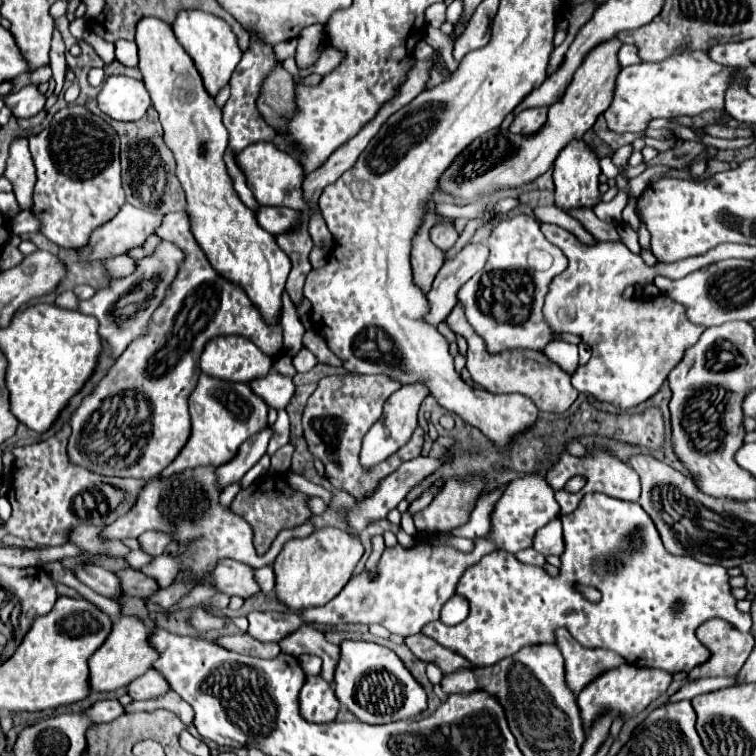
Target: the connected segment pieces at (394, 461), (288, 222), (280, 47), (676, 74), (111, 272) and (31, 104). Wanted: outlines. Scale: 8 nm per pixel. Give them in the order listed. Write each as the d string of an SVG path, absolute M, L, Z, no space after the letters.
M349 375L349 377L325 377L319 381L317 391L309 397L305 413L303 413L303 435L307 439L309 453L325 465L325 477L331 481L333 487L347 491L355 501L361 497L369 497L373 489L383 481L385 475L393 473L403 462L421 455L423 447L423 429L418 426L409 442L391 455L387 460L373 469L363 469L359 461L361 439L371 429L373 421L381 417L383 405L393 391L397 391L397 381L389 377L377 375Z
M259 207L255 211L255 217L267 233L277 237L285 233L285 229L293 229L293 225L297 225L299 213L287 207Z
M292 39L283 41L281 43L278 43L277 45L274 46L274 52L276 54L277 60L279 62L282 62L284 59L288 57L293 57L295 55L297 47L297 40Z
M685 51L667 57L667 61L659 63L641 63L623 68L617 76L613 101L609 111L605 111L607 127L615 133L643 133L647 123L657 117L675 119L681 115L699 115L707 109L723 109L725 89L729 89L729 69L725 65L717 65L707 51Z
M125 253L102 261L102 265L105 265L105 269L107 269L107 277L109 277L109 279L117 279L117 277L125 277L125 275L133 273L136 260L132 259Z
M27 85L27 87L19 89L17 93L11 93L4 103L11 109L13 117L29 119L45 107L45 95L41 95L35 85Z

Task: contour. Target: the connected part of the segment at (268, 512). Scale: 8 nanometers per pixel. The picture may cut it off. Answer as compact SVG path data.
M273 473L273 475L261 475L249 487L241 489L231 503L231 509L241 517L245 517L245 521L253 527L253 535L255 535L253 543L255 543L257 555L265 555L279 531L293 529L313 515L311 509L307 507L307 501L309 501L309 495L295 491L287 483L285 473Z

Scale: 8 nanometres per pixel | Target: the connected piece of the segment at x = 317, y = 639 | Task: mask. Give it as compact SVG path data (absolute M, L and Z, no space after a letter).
M301 625L301 629L297 629L295 633L291 633L289 637L283 637L283 641L279 641L281 651L289 653L289 655L317 655L323 659L321 665L321 677L325 681L329 681L329 685L333 685L333 671L337 665L337 659L340 657L340 647L329 643L324 633L313 629L311 625Z

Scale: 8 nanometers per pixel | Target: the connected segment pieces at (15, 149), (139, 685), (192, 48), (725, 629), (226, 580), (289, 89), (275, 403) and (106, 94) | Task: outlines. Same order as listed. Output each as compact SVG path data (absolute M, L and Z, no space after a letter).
M15 139L11 145L5 177L13 183L13 193L19 209L29 209L33 205L35 167L29 153L27 139Z
M149 669L145 675L133 679L127 685L127 695L131 699L151 699L151 697L159 697L167 691L169 691L169 683L155 669Z
M197 9L181 11L173 23L173 31L175 31L175 37L181 43L181 47L185 47L185 51L189 53L189 57L197 65L197 71L201 73L207 93L211 97L215 97L229 83L231 73L235 71L235 67L243 55L241 49L237 47L235 33L231 31L231 27L223 19L219 19L211 13L201 13Z
M717 617L697 627L697 639L709 647L711 659L689 671L687 677L735 677L755 647L751 633L739 633L727 621Z
M233 559L219 561L217 567L205 579L211 581L221 593L225 593L229 597L237 595L241 599L249 599L249 597L261 593L253 567L233 561Z
M277 65L269 77L265 77L265 85L261 85L261 97L257 99L257 109L263 117L267 117L269 125L275 125L281 129L285 125L283 115L287 115L293 109L293 97L295 97L295 83L291 75Z
M269 371L265 377L249 381L249 387L273 409L285 409L291 395L295 393L295 385L291 383L291 379L277 371Z
M125 75L107 77L99 95L97 107L115 121L137 121L151 105L143 81Z

